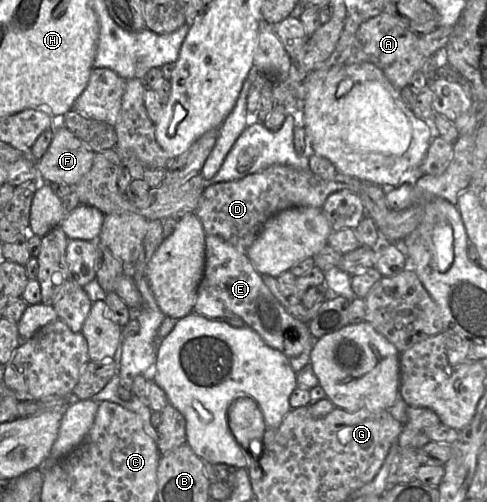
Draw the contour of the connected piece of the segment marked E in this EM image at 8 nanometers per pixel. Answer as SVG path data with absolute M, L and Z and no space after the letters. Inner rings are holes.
M206 235L205 238L205 268L197 289L193 312L210 319L237 315L256 331L269 347L282 352L288 358L299 356L306 347L313 347L315 338L308 328L308 323L286 311L264 284L247 252L238 250L216 235Z

